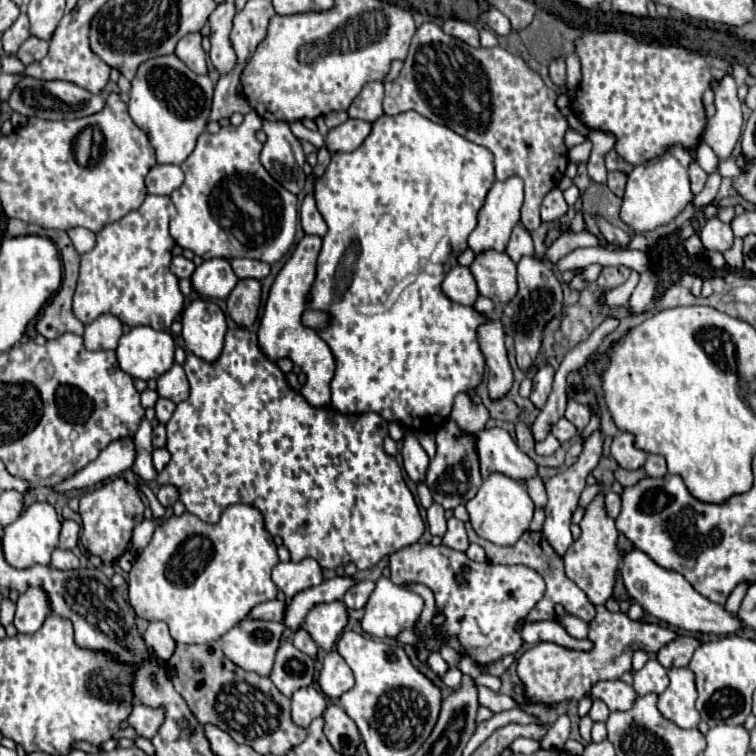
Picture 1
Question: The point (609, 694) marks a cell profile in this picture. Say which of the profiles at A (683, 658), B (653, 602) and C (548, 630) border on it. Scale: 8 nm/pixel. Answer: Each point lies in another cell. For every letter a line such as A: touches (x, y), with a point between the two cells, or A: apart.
A: apart
B: apart
C: apart

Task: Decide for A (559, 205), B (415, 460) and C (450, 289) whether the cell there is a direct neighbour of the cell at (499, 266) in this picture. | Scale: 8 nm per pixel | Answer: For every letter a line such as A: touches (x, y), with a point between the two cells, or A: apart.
A: apart
B: apart
C: touches (475, 280)

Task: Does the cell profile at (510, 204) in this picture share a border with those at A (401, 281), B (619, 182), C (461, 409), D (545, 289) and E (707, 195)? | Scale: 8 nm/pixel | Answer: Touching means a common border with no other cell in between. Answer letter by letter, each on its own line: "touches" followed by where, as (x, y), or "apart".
A: touches (477, 212)
B: apart
C: apart
D: apart
E: apart

